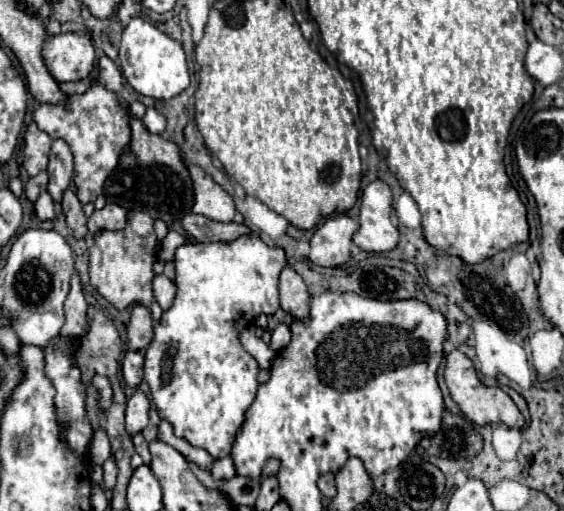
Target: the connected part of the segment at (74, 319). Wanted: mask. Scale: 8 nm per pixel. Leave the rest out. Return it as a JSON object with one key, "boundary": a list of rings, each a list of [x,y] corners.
{"boundary":[[[74,273],[70,279],[70,293],[64,301],[64,315],[66,315],[66,323],[60,329],[60,333],[64,337],[80,337],[88,331],[88,323],[86,323],[86,299],[82,293],[82,285],[78,275]]]}

